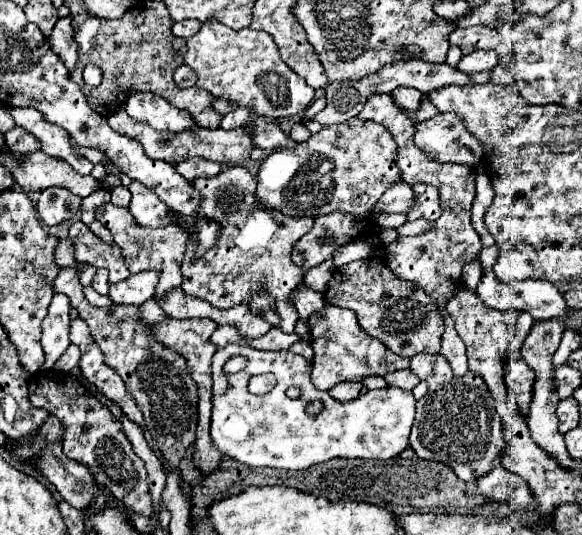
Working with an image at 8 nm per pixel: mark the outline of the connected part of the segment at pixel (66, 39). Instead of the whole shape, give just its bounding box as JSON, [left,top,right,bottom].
[50,17,78,69]

